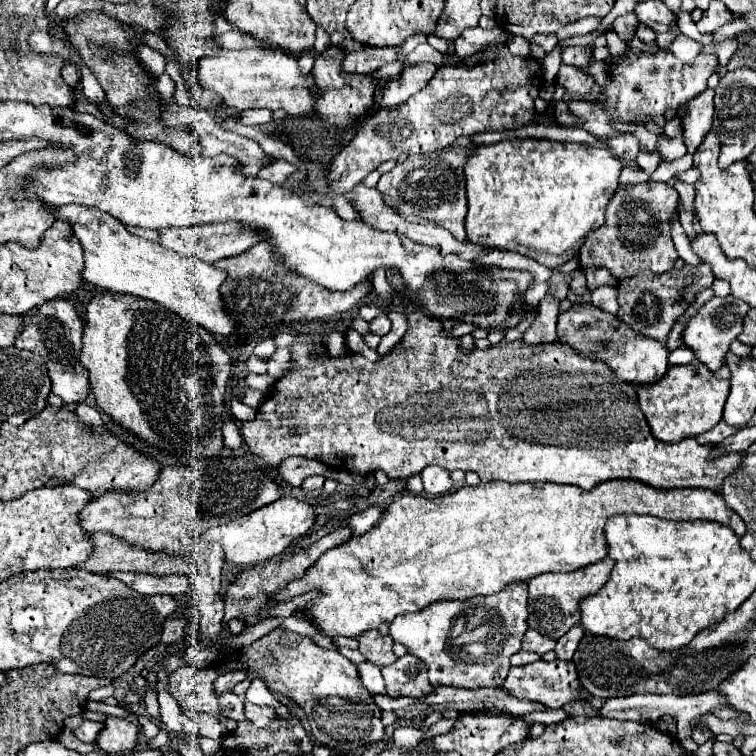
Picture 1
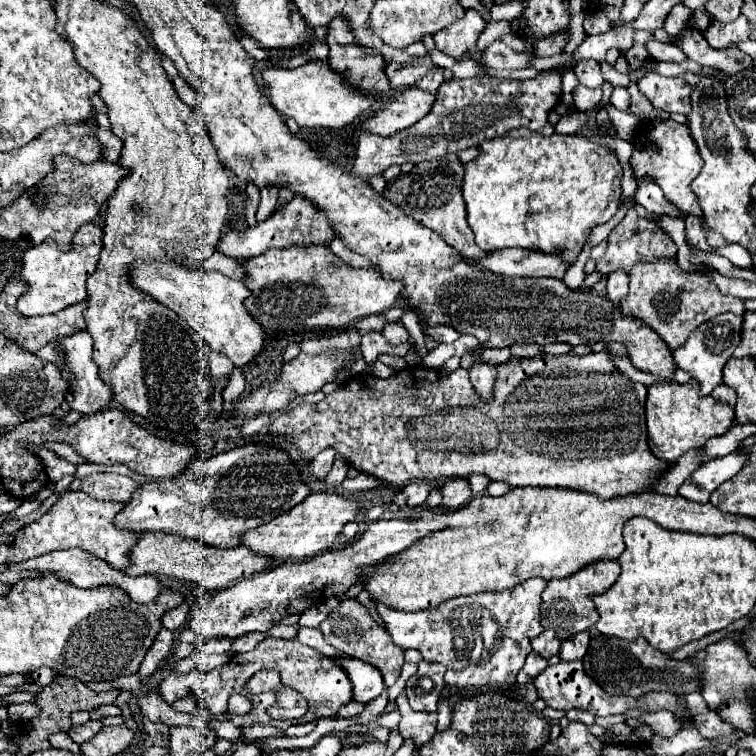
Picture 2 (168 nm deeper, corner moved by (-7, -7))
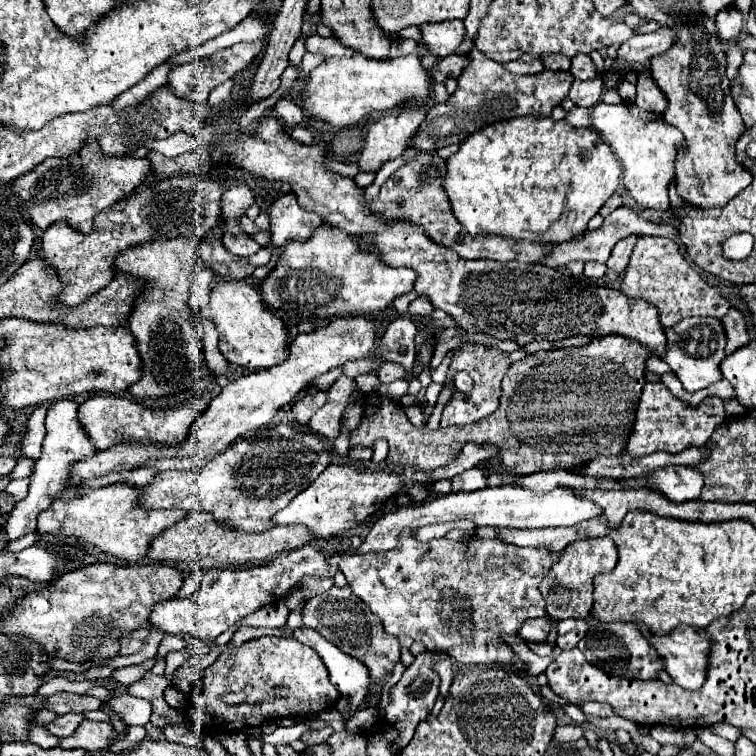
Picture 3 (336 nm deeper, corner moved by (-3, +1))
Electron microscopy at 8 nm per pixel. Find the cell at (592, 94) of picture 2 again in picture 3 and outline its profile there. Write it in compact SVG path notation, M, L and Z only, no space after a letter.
M593 78L593 80L575 80L573 88L569 92L569 98L583 108L591 108L595 104L601 102L601 94L603 94L603 84L601 78Z

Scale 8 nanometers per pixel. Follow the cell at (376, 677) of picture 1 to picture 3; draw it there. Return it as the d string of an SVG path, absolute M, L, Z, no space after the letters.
M301 626L293 632L293 638L299 640L301 644L307 644L323 658L323 662L329 670L329 676L331 676L331 684L341 694L349 696L347 712L343 714L343 718L349 720L355 714L357 706L365 700L367 686L371 684L369 670L365 668L365 664L361 664L359 660L353 660L351 656L345 656L345 652L341 652L337 646L329 644L329 640L321 640L321 636L317 636L317 632L313 632L313 628Z

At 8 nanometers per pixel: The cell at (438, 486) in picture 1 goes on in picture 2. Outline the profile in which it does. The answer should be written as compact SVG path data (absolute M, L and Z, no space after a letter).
M457 478L455 480L445 480L439 490L443 494L443 506L453 508L453 510L465 506L473 496L467 480L457 480Z

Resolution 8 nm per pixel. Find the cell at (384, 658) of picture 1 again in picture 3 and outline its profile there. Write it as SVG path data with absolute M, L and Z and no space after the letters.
M333 586L325 594L319 594L319 598L307 600L305 612L303 612L303 622L305 622L305 626L311 626L315 630L319 628L319 634L323 638L333 642L345 654L361 660L369 668L371 680L387 678L391 674L395 662L399 662L397 636L391 636L383 630L381 620L377 620L377 616L373 616L373 612L369 612L369 606L363 600L357 600L357 596L353 596L349 586L343 586L343 588Z

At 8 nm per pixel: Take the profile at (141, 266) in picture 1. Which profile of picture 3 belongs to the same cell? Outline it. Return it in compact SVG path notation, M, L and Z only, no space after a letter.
M217 282L211 290L211 302L203 310L217 326L219 350L227 362L249 368L265 370L281 364L289 356L289 330L283 320L273 314L261 300L261 294L247 282Z

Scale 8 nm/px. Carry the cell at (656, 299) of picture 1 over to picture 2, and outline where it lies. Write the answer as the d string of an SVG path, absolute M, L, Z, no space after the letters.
M655 260L655 262L639 262L635 264L629 284L629 294L621 302L621 312L629 318L637 318L655 330L661 340L675 350L685 344L689 332L693 332L703 322L711 320L721 312L743 314L743 300L735 296L725 296L713 284L709 274L701 272L685 272L677 266L675 260Z

